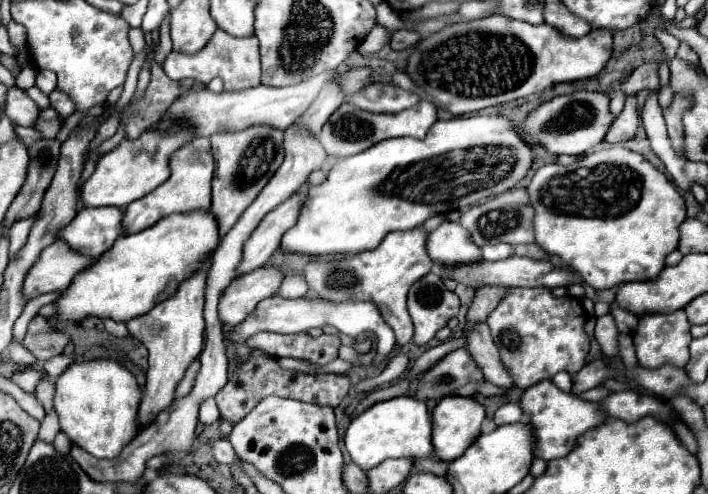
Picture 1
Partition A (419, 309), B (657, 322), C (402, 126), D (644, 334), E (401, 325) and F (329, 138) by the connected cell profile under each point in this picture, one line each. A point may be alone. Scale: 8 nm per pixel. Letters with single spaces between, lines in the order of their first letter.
A
B D
C F
E

